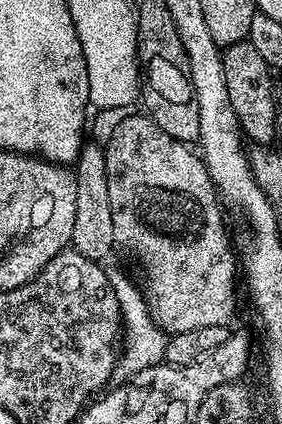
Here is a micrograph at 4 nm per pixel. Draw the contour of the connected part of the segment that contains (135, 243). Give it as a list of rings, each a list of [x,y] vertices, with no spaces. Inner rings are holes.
[[[128,113],[125,121],[113,129],[113,137],[105,145],[105,169],[107,170],[107,180],[109,181],[109,209],[113,209],[113,233],[116,244],[120,248],[132,251],[139,258],[139,263],[143,266],[143,275],[147,278],[145,286],[145,298],[147,308],[153,317],[153,321],[168,336],[177,333],[189,333],[189,329],[205,329],[205,325],[221,325],[227,327],[230,319],[235,315],[235,275],[237,279],[237,261],[231,257],[231,245],[227,241],[227,233],[223,229],[223,213],[221,199],[215,190],[215,182],[209,177],[207,166],[203,164],[202,158],[188,144],[182,143],[180,139],[169,137],[165,129],[161,129],[152,119],[148,119],[146,114]]]

